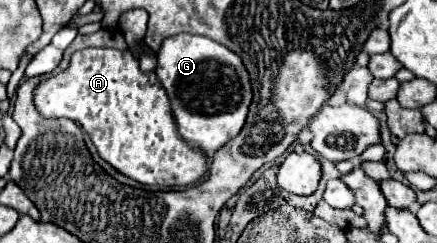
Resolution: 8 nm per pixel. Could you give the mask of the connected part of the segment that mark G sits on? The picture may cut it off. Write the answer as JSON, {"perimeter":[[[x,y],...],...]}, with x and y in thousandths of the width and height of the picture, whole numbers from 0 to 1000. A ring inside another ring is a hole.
{"perimeter":[[[410,136],[400,152],[382,152],[359,210],[359,284],[355,284],[364,333],[382,366],[382,391],[391,407],[396,473],[410,514],[414,564],[437,588],[442,605],[460,605],[474,638],[492,630],[506,613],[519,580],[529,580],[561,514],[561,481],[574,432],[574,333],[570,300],[542,218],[519,202],[515,185],[501,185],[474,152],[460,144],[432,144],[432,136]]]}

